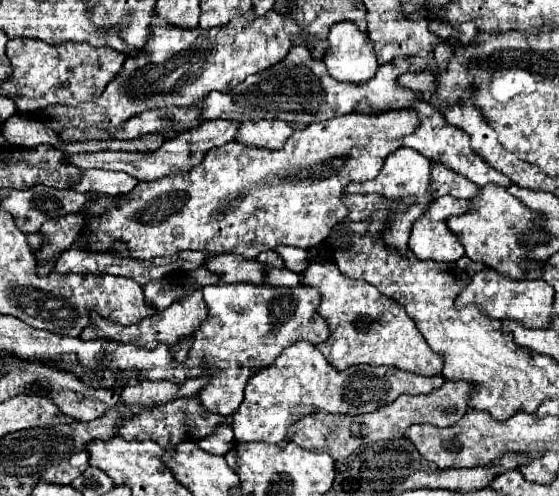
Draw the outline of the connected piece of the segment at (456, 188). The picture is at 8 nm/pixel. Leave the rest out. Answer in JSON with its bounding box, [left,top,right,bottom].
[430,163,478,199]

